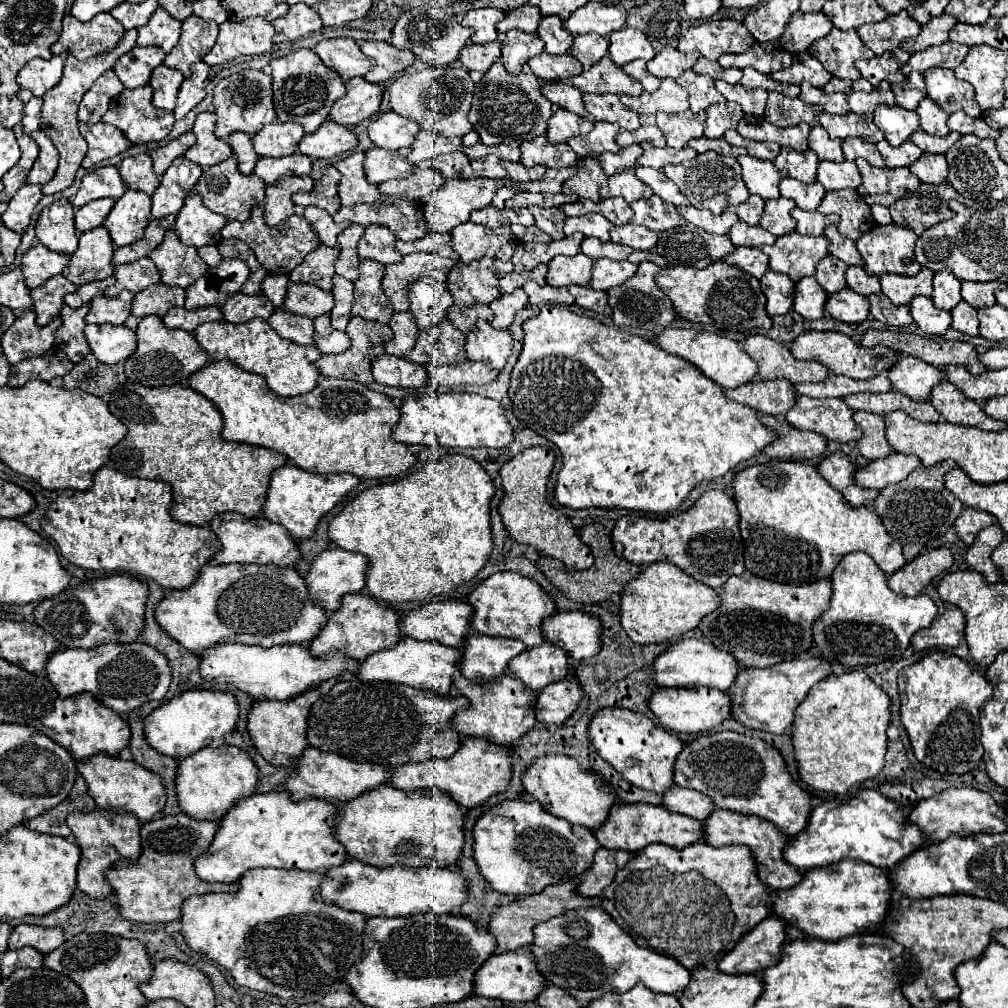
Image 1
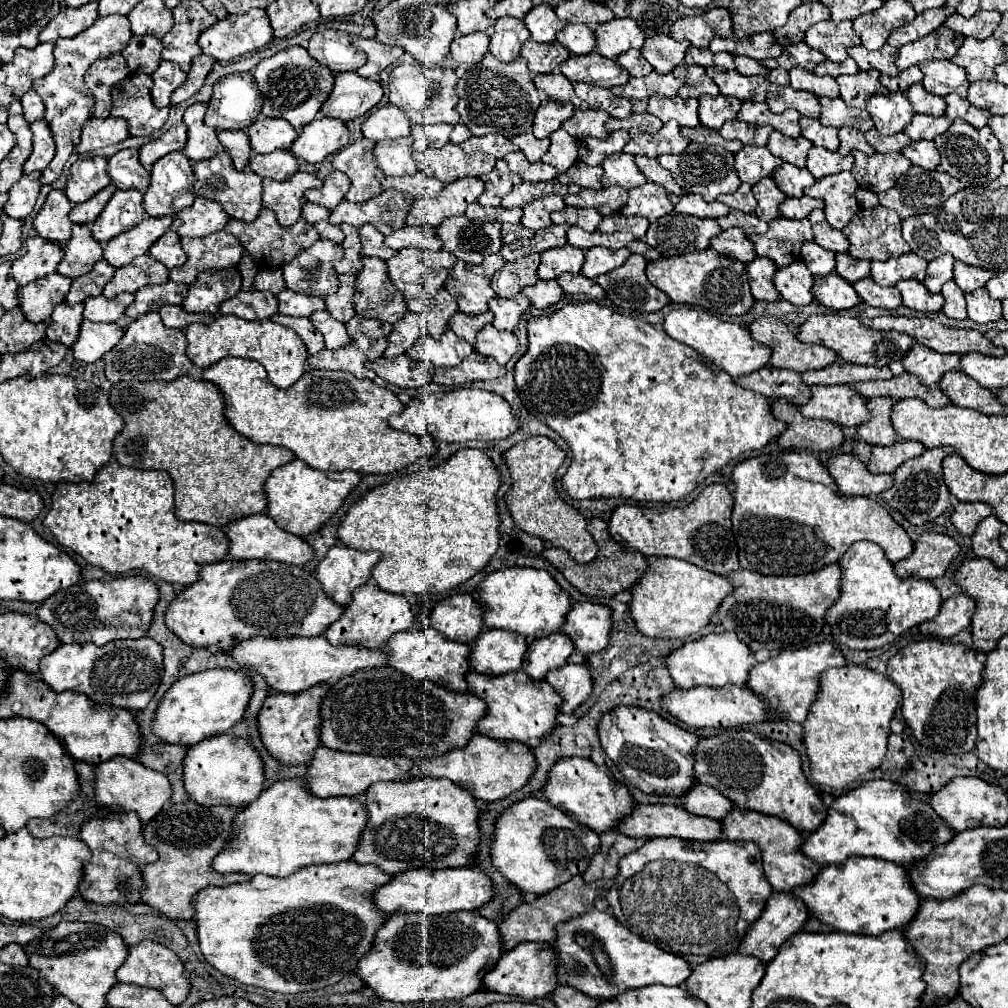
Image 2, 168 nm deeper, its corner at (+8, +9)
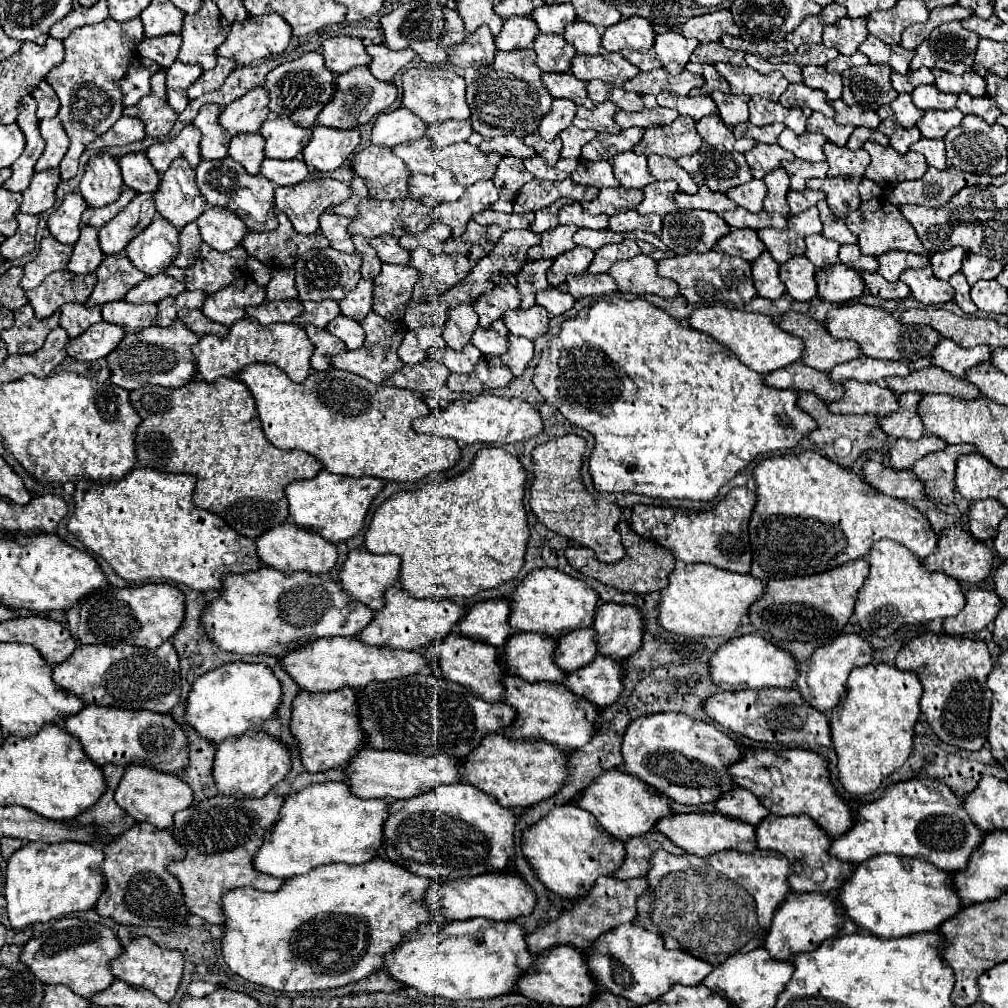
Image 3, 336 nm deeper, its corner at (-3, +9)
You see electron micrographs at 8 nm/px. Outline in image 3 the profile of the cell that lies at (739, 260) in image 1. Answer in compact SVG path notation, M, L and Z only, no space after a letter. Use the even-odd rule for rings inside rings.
M733 229L729 235L721 237L717 245L721 251L743 257L749 263L753 263L755 257L765 251L765 245L759 241L755 229Z

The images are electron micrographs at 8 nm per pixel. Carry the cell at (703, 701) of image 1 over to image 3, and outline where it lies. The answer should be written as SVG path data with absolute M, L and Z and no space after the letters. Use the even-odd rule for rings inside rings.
M763 689L763 691L717 691L703 703L707 717L737 735L767 743L797 743L797 745L825 745L831 747L829 723L823 713L813 709L791 689Z

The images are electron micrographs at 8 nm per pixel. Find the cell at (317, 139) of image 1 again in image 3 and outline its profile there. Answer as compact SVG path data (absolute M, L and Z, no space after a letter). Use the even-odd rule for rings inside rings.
M315 125L311 129L311 141L303 147L303 161L313 165L317 171L335 171L355 151L361 137L359 131L351 129L329 129Z

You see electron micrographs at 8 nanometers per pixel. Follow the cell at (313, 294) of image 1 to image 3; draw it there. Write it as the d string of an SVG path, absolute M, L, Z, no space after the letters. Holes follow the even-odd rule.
M325 299L323 303L317 301L305 301L303 303L303 313L301 317L295 317L295 323L297 325L305 325L305 323L311 323L315 327L321 327L325 329L325 325L329 321L333 321L335 317L339 315L339 305L335 299Z

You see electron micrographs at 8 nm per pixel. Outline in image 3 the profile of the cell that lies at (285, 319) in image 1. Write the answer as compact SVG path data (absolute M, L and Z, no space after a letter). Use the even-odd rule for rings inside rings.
M305 325L305 331L315 345L315 351L311 355L311 367L315 371L325 371L331 363L331 357L345 351L345 343L331 335L327 329L315 329L313 325Z

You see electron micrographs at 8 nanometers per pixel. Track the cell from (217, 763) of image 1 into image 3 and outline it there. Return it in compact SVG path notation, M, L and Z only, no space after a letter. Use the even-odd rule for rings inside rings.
M251 731L241 737L231 737L229 741L223 741L217 745L215 751L215 785L221 795L231 797L265 797L273 785L277 785L289 771L291 759L283 743L277 741L277 737L271 737L263 731Z

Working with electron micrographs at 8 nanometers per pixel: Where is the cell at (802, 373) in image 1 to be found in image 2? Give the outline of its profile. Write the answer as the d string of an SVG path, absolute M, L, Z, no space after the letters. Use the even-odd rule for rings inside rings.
M760 317L750 325L750 333L756 341L768 345L774 355L770 359L772 367L784 367L798 373L820 369L836 361L836 353L824 345L802 343L790 331L790 327L778 317Z

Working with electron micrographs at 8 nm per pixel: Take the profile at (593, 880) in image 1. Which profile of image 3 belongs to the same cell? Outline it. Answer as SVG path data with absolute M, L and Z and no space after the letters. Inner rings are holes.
M657 831L645 833L645 837L631 837L631 841L625 843L625 861L619 867L619 871L615 871L613 877L615 879L645 877L649 871L649 857L657 849L665 849L673 855L685 853L671 839L667 839L663 833L657 833Z

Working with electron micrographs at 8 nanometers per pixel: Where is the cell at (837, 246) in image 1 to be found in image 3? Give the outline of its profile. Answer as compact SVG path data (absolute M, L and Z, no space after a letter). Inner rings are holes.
M819 201L817 207L819 207L819 213L821 213L821 221L823 221L823 235L825 235L827 239L833 239L833 241L837 241L837 243L841 243L841 245L857 243L855 233L851 233L851 231L847 229L845 221L837 219L837 217L831 213L831 209L827 207L827 201Z

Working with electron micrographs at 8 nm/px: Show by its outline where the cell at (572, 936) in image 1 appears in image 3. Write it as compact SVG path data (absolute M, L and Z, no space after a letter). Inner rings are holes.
M633 923L619 925L599 935L599 939L595 939L591 947L591 953L587 955L587 961L589 975L601 989L621 995L637 1007L655 1001L675 983L699 985L713 971L713 965L709 965L707 961L701 961L685 951L665 949L659 935L645 931Z

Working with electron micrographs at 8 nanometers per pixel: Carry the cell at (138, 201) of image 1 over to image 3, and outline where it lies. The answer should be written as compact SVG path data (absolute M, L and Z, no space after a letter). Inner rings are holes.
M151 193L137 195L111 223L99 229L99 243L105 255L125 249L125 245L139 235L155 217L155 203Z

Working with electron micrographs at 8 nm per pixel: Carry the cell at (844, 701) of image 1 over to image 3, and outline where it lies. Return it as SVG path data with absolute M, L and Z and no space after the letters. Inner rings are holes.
M869 663L853 669L847 679L845 695L839 705L827 713L831 739L837 753L839 783L853 795L875 791L881 781L899 769L913 741L913 725L919 719L921 683L915 673L899 671L885 663Z

